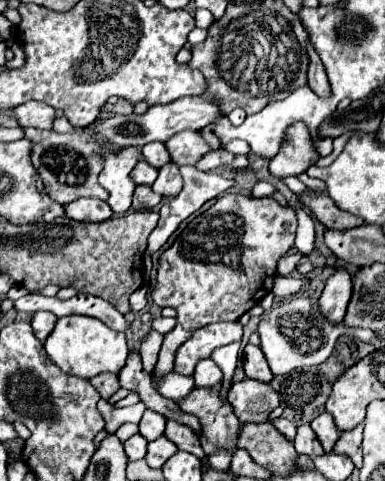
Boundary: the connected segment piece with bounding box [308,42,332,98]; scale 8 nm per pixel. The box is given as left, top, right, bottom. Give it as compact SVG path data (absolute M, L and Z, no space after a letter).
M308 42L308 54L310 54L310 70L308 70L308 86L322 98L328 98L332 94L330 90L330 82L326 76L326 70L318 58L318 54L314 52L314 48Z

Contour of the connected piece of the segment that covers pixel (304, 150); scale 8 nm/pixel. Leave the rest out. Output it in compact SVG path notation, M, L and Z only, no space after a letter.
M300 122L290 126L290 146L280 150L274 160L270 160L270 172L278 178L300 176L320 158L318 150L310 142L310 132Z

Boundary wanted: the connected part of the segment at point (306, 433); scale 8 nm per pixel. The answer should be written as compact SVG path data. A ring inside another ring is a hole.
M310 424L298 426L298 434L294 438L294 446L296 446L296 452L298 454L306 454L310 458L316 458L316 456L322 456L324 454L324 448L318 442L318 438L316 438L314 430L310 428ZM312 450L320 450L320 452L312 452Z

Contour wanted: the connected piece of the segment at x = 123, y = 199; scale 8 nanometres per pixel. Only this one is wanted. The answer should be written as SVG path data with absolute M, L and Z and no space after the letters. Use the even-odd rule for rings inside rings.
M102 146L100 152L102 158L102 172L98 176L98 182L110 192L108 204L116 214L128 212L132 204L132 192L136 184L130 180L132 168L140 160L140 148L130 146L124 150L112 150L110 146Z

